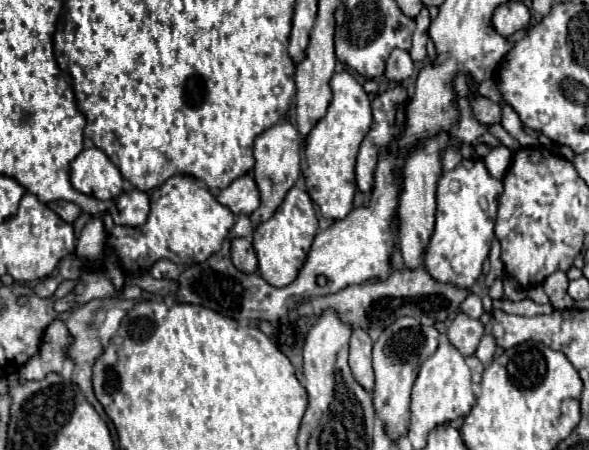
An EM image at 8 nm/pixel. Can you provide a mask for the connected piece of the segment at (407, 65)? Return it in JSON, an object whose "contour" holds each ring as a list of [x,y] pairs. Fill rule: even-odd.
{"contour":[[[391,51],[391,57],[387,59],[387,69],[385,75],[393,81],[403,81],[413,75],[413,59],[407,51]]]}

